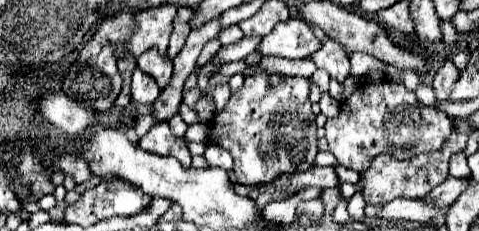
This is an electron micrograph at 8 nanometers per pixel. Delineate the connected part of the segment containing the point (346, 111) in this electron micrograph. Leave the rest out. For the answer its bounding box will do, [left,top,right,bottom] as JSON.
[324,81,452,175]

